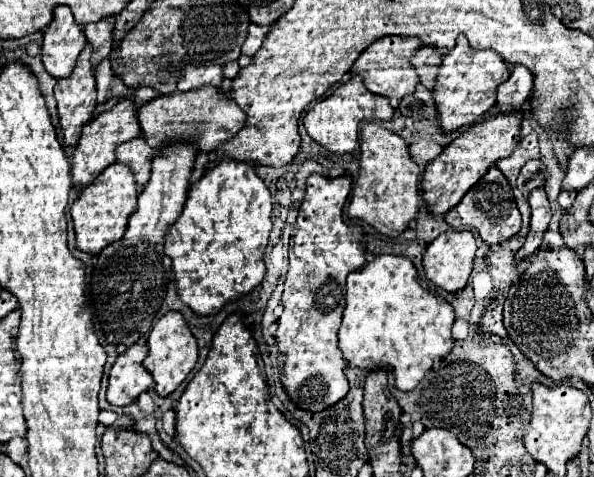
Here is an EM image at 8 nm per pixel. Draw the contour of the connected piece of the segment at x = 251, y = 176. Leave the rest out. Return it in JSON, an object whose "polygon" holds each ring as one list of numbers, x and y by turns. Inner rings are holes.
{"polygon":[[221,159,213,169,191,187,179,219,171,225,165,237,165,255,173,261,175,285,179,299,197,315,217,315,227,303,239,301,261,285,265,277,263,253,271,233,271,193,257,177,251,163]]}

